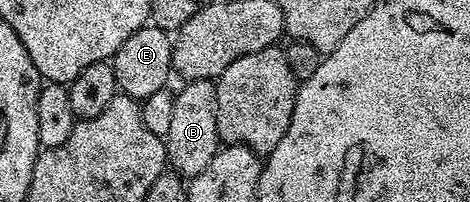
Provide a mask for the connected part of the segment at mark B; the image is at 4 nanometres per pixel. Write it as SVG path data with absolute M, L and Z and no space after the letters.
M188 80L184 84L183 90L175 93L175 102L173 103L173 116L169 126L169 135L167 142L167 159L170 168L178 173L184 179L196 177L209 163L214 159L215 154L221 148L219 132L217 131L217 91L215 90L214 80Z

